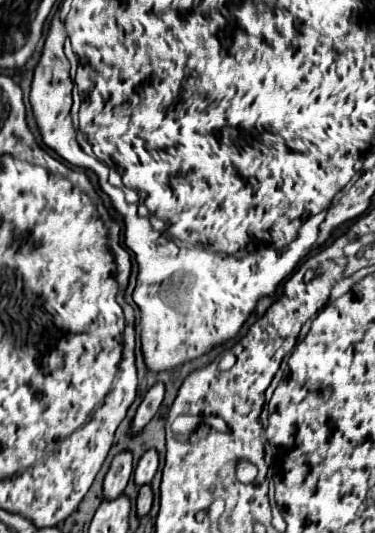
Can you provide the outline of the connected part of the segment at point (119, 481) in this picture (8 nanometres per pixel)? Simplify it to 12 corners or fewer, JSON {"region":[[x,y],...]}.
{"region":[[131,452],[111,462],[103,500],[117,498],[133,472]]}

